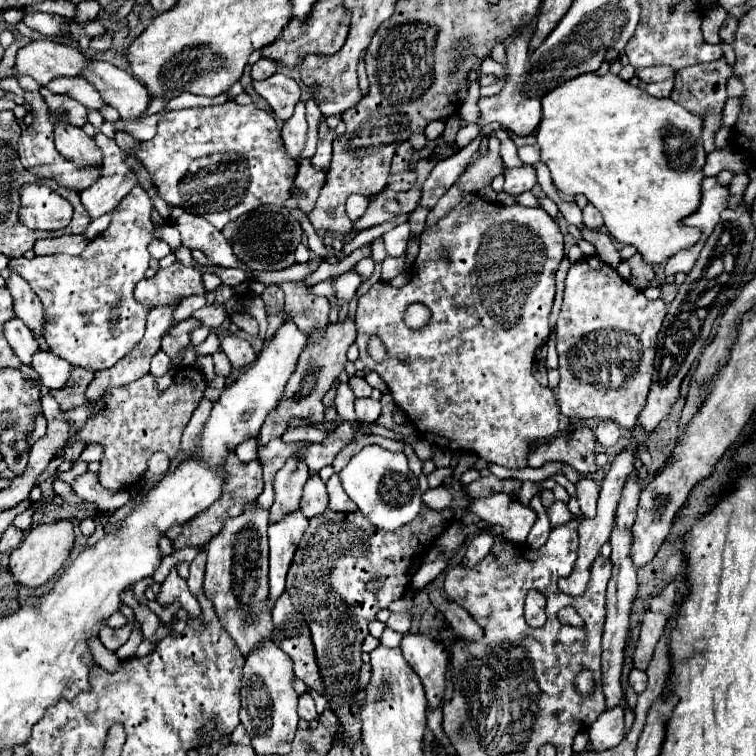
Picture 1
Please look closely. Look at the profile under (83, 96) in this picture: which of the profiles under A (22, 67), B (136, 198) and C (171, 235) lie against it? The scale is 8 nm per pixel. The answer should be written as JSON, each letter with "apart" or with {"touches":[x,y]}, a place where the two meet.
{"A":{"touches":[62,76]},"B":"apart","C":"apart"}

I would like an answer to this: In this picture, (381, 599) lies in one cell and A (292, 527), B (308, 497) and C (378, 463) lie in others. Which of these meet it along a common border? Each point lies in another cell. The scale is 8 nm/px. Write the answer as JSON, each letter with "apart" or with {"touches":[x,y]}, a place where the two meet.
{"A":{"touches":[295,553]},"B":{"touches":[319,513]},"C":{"touches":[384,528]}}

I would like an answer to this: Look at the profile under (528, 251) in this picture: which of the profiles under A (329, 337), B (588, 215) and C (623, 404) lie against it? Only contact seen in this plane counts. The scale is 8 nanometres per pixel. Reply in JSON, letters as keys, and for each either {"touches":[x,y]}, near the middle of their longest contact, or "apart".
{"A":{"touches":[356,329]},"B":"apart","C":{"touches":[557,404]}}

